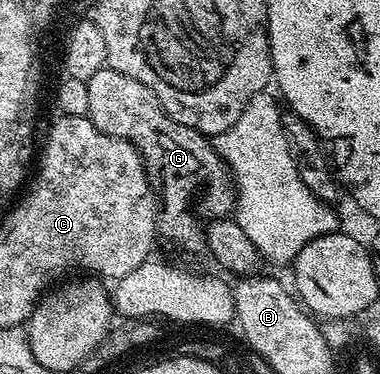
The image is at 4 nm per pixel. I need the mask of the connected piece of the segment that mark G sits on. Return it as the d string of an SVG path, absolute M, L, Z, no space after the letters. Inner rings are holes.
M104 68L88 80L87 87L87 117L91 123L109 136L131 142L143 157L148 179L161 195L161 209L157 214L158 233L187 250L202 251L205 223L228 217L237 206L237 191L231 171L215 151L212 139L193 128L177 124L177 120L167 115L153 91L145 88L141 80L133 80L133 76Z

